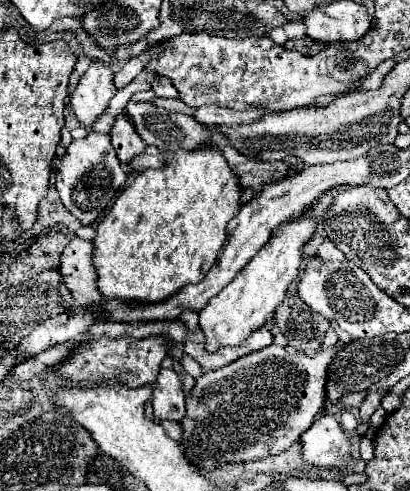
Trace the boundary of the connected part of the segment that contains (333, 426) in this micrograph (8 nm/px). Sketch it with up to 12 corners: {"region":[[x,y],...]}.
{"region":[[332,415],[302,433],[302,461],[342,469],[352,443]]}

